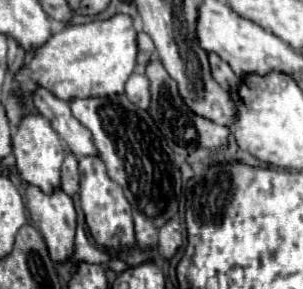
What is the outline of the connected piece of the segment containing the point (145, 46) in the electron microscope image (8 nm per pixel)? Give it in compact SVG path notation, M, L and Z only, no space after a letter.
M140 31L140 33L138 33L136 43L138 43L138 59L136 59L136 61L138 61L140 65L146 65L146 63L154 57L156 47L154 47L154 43L152 43L150 35L146 35L144 31Z

